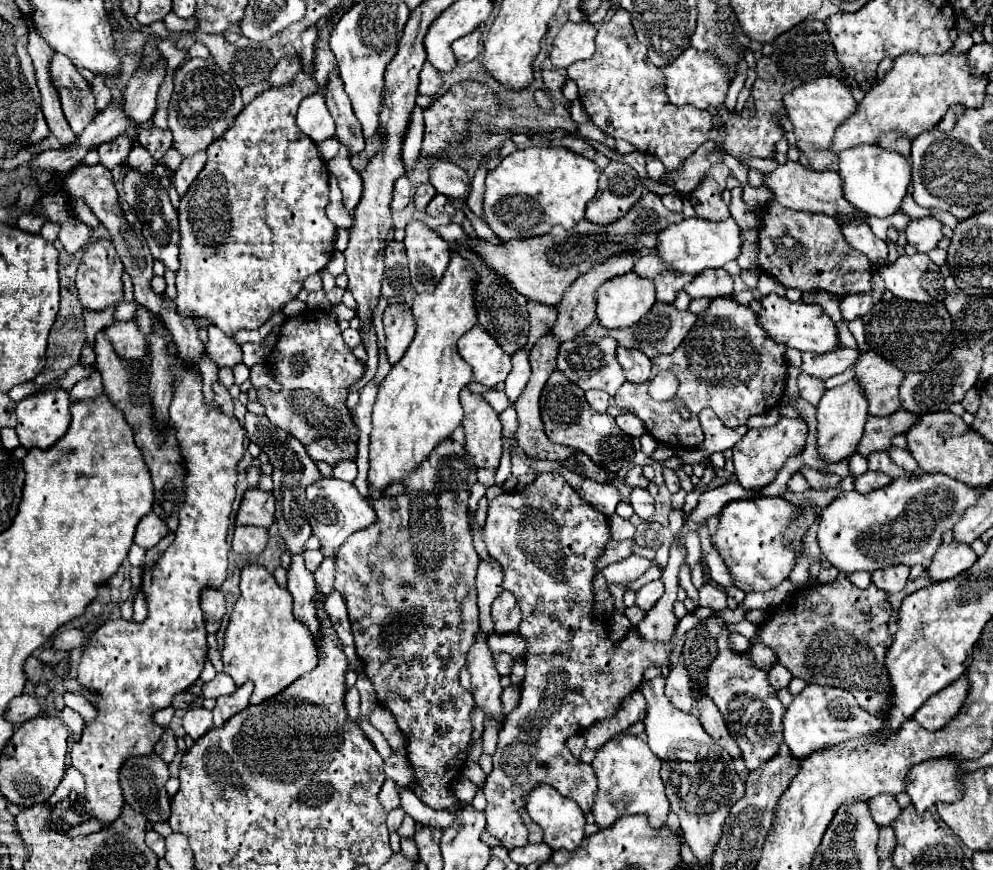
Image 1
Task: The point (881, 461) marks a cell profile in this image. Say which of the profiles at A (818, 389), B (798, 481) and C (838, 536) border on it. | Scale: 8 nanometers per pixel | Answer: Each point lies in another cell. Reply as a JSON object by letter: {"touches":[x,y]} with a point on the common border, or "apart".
{"A":"apart","B":"apart","C":{"touches":[904,476]}}

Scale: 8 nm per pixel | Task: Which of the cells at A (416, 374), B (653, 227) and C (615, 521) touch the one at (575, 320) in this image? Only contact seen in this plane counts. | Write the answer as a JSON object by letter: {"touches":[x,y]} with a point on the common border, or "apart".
{"A":"apart","B":{"touches":[600,263]},"C":"apart"}

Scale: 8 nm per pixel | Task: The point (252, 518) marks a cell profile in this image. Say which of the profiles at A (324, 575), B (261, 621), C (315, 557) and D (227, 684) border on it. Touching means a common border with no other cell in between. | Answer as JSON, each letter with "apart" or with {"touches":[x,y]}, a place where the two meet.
{"A":"apart","B":"apart","C":"apart","D":"apart"}

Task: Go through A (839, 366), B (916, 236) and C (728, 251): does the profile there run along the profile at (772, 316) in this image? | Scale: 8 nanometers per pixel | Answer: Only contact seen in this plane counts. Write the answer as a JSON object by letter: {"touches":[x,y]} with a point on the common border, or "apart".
{"A":{"touches":[820,353]},"B":"apart","C":"apart"}

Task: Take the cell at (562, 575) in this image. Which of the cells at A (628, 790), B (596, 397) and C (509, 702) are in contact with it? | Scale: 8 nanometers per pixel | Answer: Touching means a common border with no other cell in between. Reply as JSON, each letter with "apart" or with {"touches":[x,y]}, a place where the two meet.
{"A":{"touches":[595,792]},"B":"apart","C":{"touches":[518,701]}}

